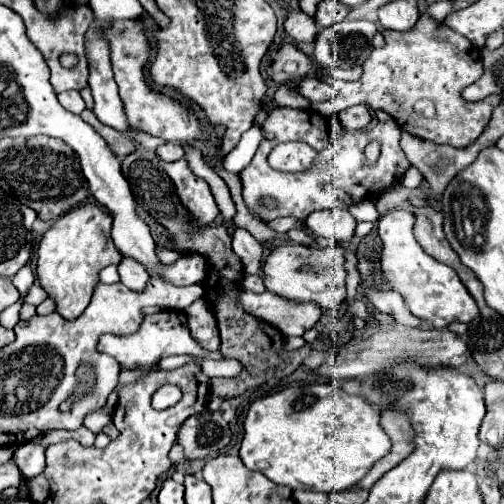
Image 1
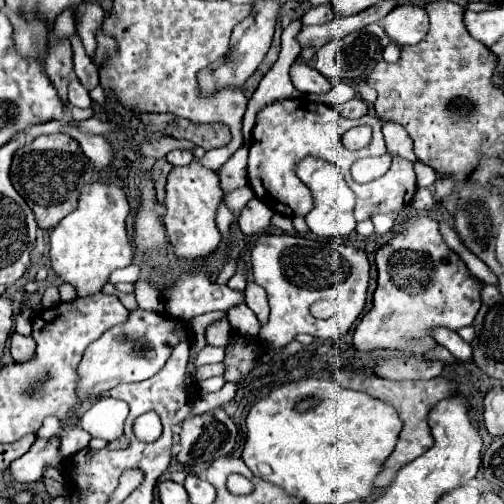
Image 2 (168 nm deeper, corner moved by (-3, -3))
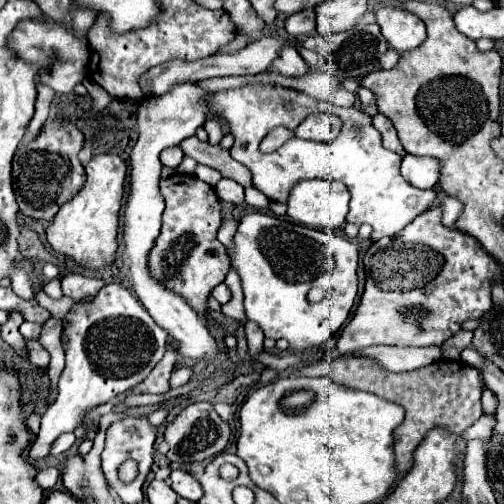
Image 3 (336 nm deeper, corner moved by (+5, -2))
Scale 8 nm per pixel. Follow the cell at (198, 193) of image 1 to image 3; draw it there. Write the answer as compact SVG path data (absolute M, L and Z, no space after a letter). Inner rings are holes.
M174 173L170 179L160 181L160 191L164 195L166 209L162 213L162 231L156 239L156 247L150 251L148 263L152 267L152 275L156 275L156 279L166 287L172 287L172 291L180 293L200 313L200 317L208 317L208 295L224 281L230 269L226 249L216 239L216 231L222 225L222 205L214 189L194 175Z

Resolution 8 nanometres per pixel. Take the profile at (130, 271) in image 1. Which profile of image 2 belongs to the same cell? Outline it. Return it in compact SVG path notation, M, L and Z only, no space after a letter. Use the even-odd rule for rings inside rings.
M138 280L136 284L136 302L142 310L152 310L152 312L158 312L158 314L164 314L164 302L162 302L162 296L160 292L154 288L154 284L146 282L146 280Z

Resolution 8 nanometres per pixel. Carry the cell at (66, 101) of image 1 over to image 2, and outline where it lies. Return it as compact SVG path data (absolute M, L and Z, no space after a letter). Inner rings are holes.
M76 74L70 76L70 86L68 86L68 102L70 106L80 106L80 108L88 108L90 106L90 96L88 90L80 84L80 80L76 78Z

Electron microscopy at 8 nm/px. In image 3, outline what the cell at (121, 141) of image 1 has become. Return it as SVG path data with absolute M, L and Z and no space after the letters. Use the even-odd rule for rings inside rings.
M196 135L184 139L184 141L180 143L180 149L182 149L188 157L194 157L198 163L218 169L224 177L240 183L242 187L248 187L248 185L252 183L252 175L250 175L248 167L244 167L242 163L236 163L236 161L232 159L232 155L230 155L228 149L212 147L210 143L202 143L202 141L198 141Z

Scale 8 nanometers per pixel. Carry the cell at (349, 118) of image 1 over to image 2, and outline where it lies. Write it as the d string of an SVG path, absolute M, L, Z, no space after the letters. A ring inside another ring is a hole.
M358 96L352 98L352 100L348 100L348 102L344 102L344 104L338 104L336 108L338 108L338 112L340 112L344 118L360 118L360 116L364 116L364 114L368 112L366 102L360 100Z

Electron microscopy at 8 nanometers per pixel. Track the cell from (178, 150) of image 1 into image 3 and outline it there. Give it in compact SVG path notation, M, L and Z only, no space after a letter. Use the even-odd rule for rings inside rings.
M168 147L168 149L164 149L162 155L160 155L162 165L166 165L166 167L170 167L170 169L176 169L176 167L182 163L182 159L184 159L184 153L182 153L180 147Z

